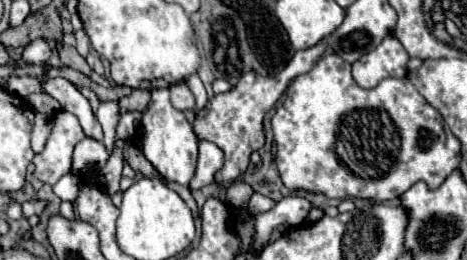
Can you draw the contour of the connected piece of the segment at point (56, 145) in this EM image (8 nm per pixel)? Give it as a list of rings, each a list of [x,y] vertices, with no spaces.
[[[59,111],[53,117],[53,129],[45,149],[35,155],[35,177],[43,183],[57,183],[61,175],[71,173],[71,153],[75,145],[85,139],[85,133],[73,113]]]

